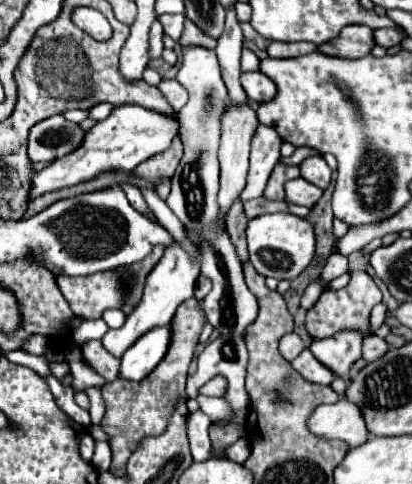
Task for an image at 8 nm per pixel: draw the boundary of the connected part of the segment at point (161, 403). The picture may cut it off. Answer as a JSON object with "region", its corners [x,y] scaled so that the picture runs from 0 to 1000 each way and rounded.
{"region":[[[461,616],[442,624],[422,657],[422,665],[432,665],[432,682],[417,694],[417,715],[398,748],[388,748],[388,756],[379,756],[379,764],[369,764],[369,773],[359,773],[359,781],[345,781],[340,789],[301,789],[286,781],[277,789],[252,793],[248,822],[257,831],[257,860],[248,868],[248,884],[267,901],[267,921],[277,938],[272,967],[301,967],[311,955],[311,942],[325,934],[325,926],[335,921],[345,905],[393,897],[427,831],[437,822],[456,822],[447,810],[456,756],[471,740],[471,723],[481,715],[495,661],[500,657],[495,657],[485,620]]]}

